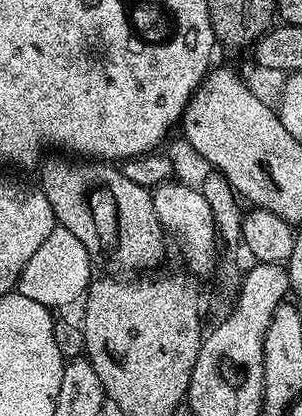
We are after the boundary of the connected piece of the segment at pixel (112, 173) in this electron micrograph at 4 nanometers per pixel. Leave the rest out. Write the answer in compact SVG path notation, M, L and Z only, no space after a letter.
M70 161L74 163L50 163L42 171L40 190L48 197L52 205L57 226L68 229L80 245L84 245L87 256L98 267L106 267L110 273L150 273L161 261L165 251L167 236L156 217L156 205L151 188L141 187L128 181L124 173L110 161Z

